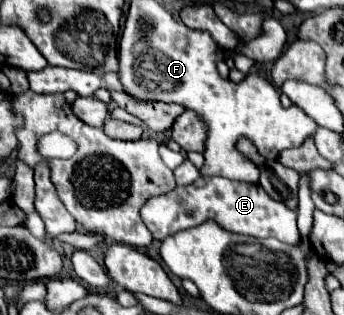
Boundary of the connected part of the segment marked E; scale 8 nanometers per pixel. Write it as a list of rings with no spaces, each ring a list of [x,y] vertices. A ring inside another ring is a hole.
[[[199,177],[195,183],[185,187],[175,187],[173,191],[149,199],[141,209],[141,217],[155,239],[163,241],[169,235],[175,235],[183,229],[201,225],[207,219],[217,221],[223,229],[253,235],[253,237],[275,237],[287,245],[297,247],[301,235],[297,231],[297,213],[285,203],[271,199],[259,185],[231,181],[225,177]]]

